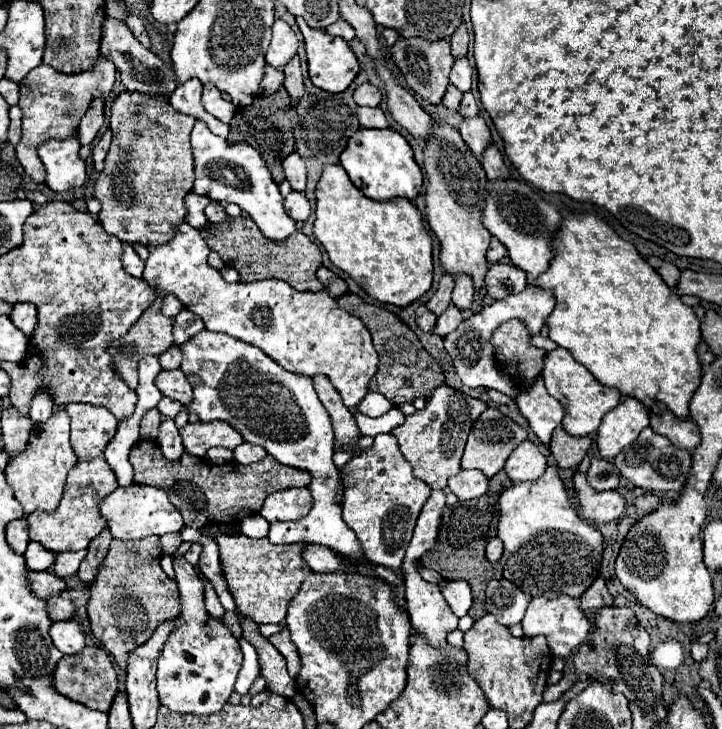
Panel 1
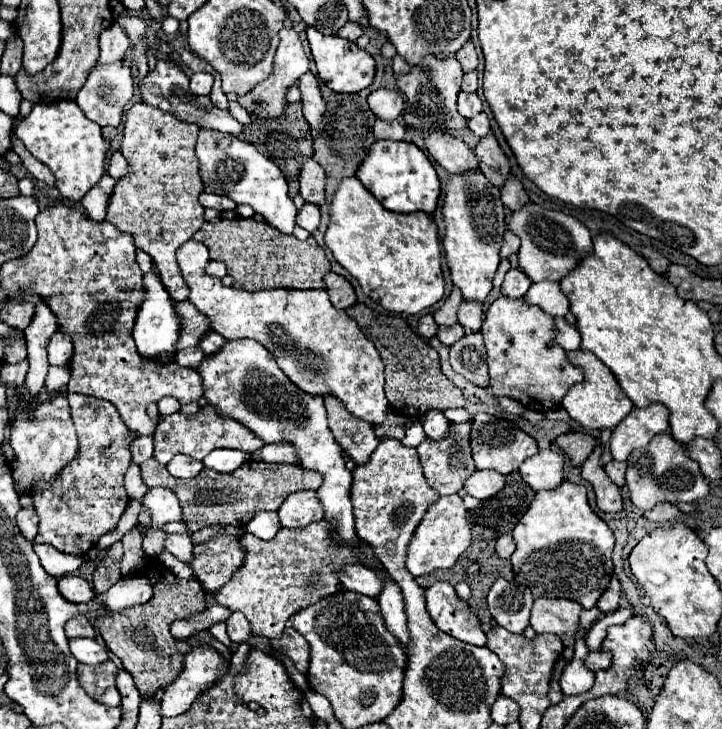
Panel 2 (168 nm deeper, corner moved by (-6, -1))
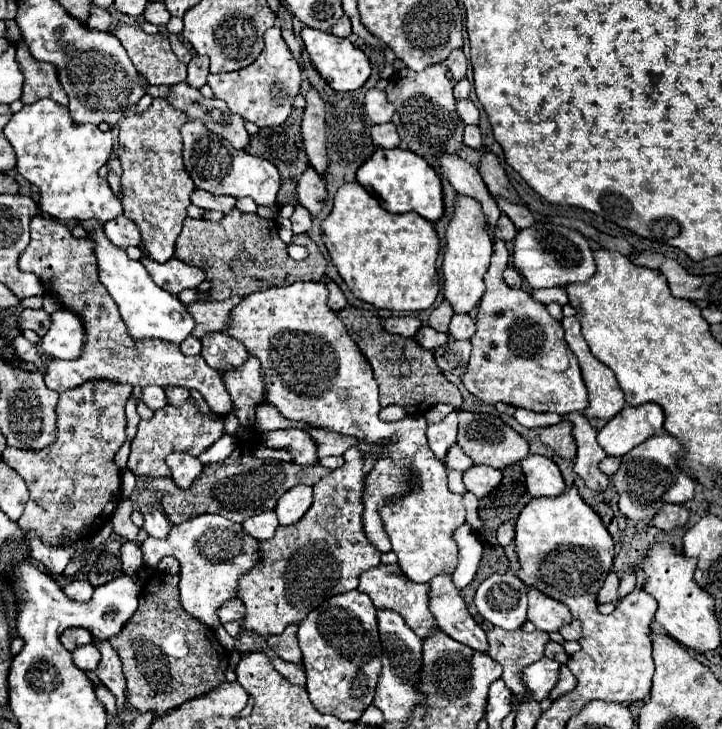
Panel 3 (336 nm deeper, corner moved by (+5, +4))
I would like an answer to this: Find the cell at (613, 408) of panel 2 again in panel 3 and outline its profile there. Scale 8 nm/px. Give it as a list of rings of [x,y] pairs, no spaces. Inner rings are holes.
[[[564,317],[562,327],[566,331],[566,343],[576,355],[582,369],[582,379],[588,387],[590,407],[584,411],[584,415],[588,419],[612,419],[626,405],[614,373],[590,353],[588,343],[580,333],[580,321],[576,317]]]

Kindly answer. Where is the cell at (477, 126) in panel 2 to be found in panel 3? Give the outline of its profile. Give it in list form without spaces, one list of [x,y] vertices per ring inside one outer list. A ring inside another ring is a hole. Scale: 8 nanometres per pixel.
[[[468,125],[468,127],[464,129],[464,145],[468,145],[470,149],[480,149],[480,147],[482,147],[482,139],[480,139],[478,127]]]

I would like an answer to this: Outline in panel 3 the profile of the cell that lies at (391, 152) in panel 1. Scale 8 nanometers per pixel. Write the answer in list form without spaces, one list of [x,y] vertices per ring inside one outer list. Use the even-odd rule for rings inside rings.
[[[376,149],[376,153],[358,169],[356,179],[368,193],[380,199],[382,207],[388,213],[416,211],[430,223],[444,217],[442,181],[438,173],[422,157],[410,153],[408,149]]]

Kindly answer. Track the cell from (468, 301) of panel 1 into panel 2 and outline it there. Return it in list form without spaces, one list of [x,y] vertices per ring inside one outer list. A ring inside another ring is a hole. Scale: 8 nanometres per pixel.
[[[463,300],[461,306],[459,306],[459,324],[467,330],[467,334],[481,330],[483,302],[467,302],[467,300]]]

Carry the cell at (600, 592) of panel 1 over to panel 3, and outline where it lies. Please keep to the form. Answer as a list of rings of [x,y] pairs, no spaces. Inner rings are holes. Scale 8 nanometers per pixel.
[[[610,573],[606,577],[604,587],[598,593],[598,603],[610,603],[610,601],[618,601],[618,587],[620,587],[620,579],[616,573]]]

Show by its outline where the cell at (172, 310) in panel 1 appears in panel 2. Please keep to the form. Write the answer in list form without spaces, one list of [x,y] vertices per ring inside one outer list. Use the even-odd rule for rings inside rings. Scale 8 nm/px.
[[[135,102],[127,110],[121,154],[129,162],[129,174],[117,180],[107,206],[107,222],[117,230],[131,234],[139,250],[147,252],[175,302],[187,300],[189,288],[177,268],[175,250],[187,242],[205,222],[203,206],[197,196],[203,192],[199,162],[195,156],[199,128],[191,122],[177,120],[173,114]]]

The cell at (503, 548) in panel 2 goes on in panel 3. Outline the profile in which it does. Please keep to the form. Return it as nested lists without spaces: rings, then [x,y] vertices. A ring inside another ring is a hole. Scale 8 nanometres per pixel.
[[[502,523],[496,531],[496,537],[498,537],[498,543],[502,547],[506,547],[514,539],[514,525],[512,523]]]

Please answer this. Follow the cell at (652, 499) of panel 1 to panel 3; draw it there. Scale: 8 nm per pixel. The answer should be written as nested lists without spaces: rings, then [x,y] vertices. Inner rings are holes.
[[[666,503],[654,517],[652,525],[662,529],[662,531],[672,531],[676,527],[682,527],[686,525],[690,519],[690,511],[684,507],[684,505],[672,505],[672,503]]]

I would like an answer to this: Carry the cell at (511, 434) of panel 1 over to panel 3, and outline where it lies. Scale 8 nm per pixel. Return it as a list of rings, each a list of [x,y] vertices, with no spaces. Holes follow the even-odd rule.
[[[458,411],[458,417],[460,417],[458,445],[462,447],[462,451],[468,457],[472,457],[474,463],[504,469],[504,467],[528,457],[528,443],[510,425],[506,425],[500,417],[486,415],[486,413],[466,413],[466,411]]]

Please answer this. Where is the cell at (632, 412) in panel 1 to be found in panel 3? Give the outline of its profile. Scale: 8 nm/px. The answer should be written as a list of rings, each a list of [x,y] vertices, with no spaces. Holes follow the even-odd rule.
[[[644,403],[638,407],[626,405],[618,415],[614,415],[600,431],[600,447],[614,457],[622,457],[636,445],[644,443],[648,437],[658,435],[664,427],[664,411],[656,403]]]

